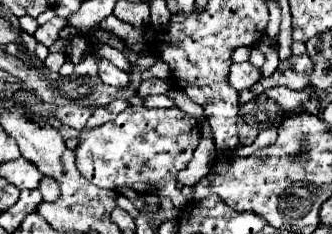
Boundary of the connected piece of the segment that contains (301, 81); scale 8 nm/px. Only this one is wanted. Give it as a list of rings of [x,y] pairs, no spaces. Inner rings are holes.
[[[307,53],[297,55],[297,57],[291,55],[289,59],[279,61],[279,67],[275,69],[275,73],[271,77],[263,77],[255,87],[249,87],[249,89],[241,91],[241,95],[239,95],[241,103],[253,101],[257,95],[265,93],[265,89],[277,87],[277,85],[301,91],[301,89],[307,87],[311,71],[313,71],[313,61],[309,59]]]

